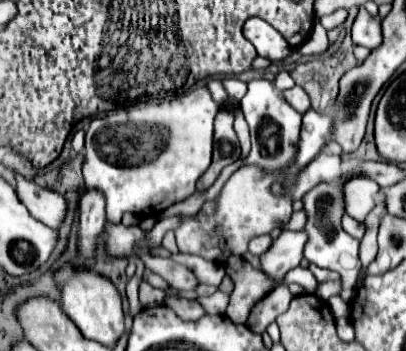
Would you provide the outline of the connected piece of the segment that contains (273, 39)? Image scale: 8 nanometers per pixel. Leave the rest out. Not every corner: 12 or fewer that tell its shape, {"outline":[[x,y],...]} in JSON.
{"outline":[[243,27],[259,57],[281,61],[291,53],[273,27]]}

